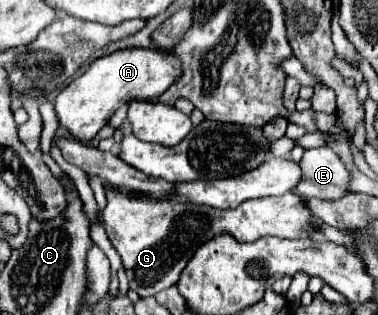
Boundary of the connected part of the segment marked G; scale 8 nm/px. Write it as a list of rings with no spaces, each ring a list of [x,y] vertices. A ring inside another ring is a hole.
[[[294,192],[278,198],[248,200],[232,210],[212,210],[210,206],[188,206],[186,202],[176,204],[166,200],[136,202],[134,198],[124,198],[124,194],[108,194],[102,220],[110,242],[126,266],[130,288],[142,298],[156,296],[160,290],[178,284],[180,272],[196,248],[218,234],[230,234],[238,242],[254,242],[264,236],[304,238],[316,228],[312,214],[308,214],[302,198]]]

